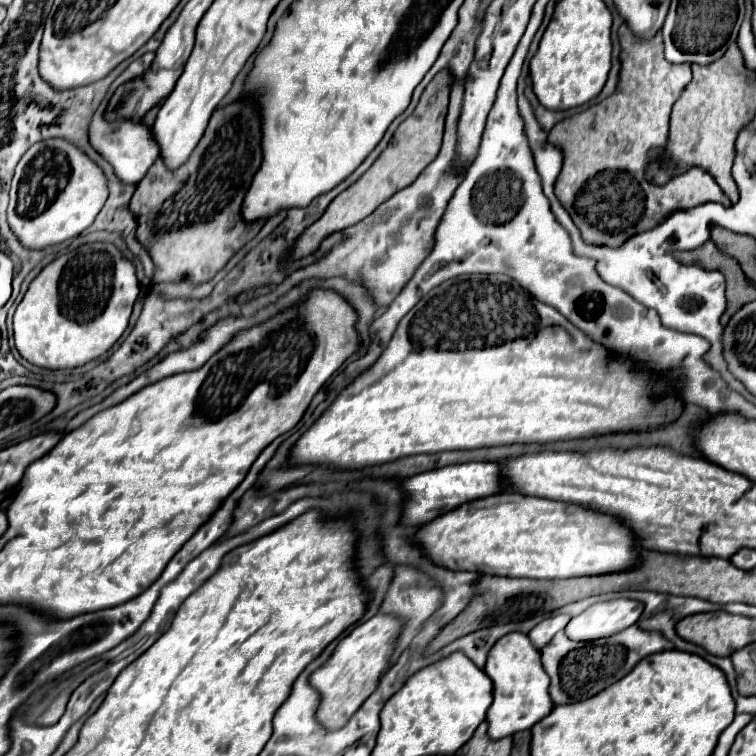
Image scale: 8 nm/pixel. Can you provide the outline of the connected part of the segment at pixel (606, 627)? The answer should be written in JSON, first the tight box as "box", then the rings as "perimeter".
{"box":[565,598,643,640],"perimeter":[[[615,598],[609,602],[597,602],[589,606],[585,612],[575,616],[565,632],[571,640],[595,640],[627,626],[635,624],[643,612],[643,604],[629,598]]]}

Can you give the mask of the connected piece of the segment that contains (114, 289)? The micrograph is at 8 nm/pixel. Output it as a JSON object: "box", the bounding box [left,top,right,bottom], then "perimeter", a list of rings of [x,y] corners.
{"box":[13,242,139,368],"perimeter":[[[91,242],[83,244],[77,250],[65,252],[53,262],[49,262],[29,284],[23,300],[17,306],[13,316],[15,346],[19,354],[41,368],[75,368],[83,366],[101,354],[105,354],[129,326],[129,316],[133,304],[139,296],[139,282],[135,276],[135,266],[123,252],[111,242]]]}

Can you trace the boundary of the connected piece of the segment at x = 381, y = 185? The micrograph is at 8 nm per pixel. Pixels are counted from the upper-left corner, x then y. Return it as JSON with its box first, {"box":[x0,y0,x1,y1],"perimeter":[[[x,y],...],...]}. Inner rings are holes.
{"box":[291,70,453,258],"perimeter":[[[445,70],[441,76],[437,76],[421,94],[421,100],[413,114],[401,122],[401,126],[395,130],[393,138],[389,140],[389,146],[381,152],[381,156],[373,162],[373,166],[347,190],[343,190],[325,210],[325,214],[309,226],[303,236],[295,242],[295,252],[291,256],[303,258],[317,250],[321,240],[333,232],[345,230],[357,222],[361,222],[365,216],[369,216],[379,204],[389,200],[395,192],[403,190],[409,186],[417,176],[435,160],[441,148],[441,138],[443,138],[443,126],[445,126],[445,114],[447,114],[447,104],[449,104],[449,92],[451,92],[453,76],[449,70]]]}

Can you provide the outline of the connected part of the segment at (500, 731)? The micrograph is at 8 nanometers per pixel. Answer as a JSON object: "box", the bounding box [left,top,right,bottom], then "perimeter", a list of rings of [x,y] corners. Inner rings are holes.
{"box":[483,632,553,740],"perimeter":[[[509,632],[489,650],[483,672],[493,682],[493,704],[487,710],[489,736],[499,740],[521,730],[529,730],[535,722],[553,710],[549,698],[549,676],[541,666],[541,654],[523,632]]]}

